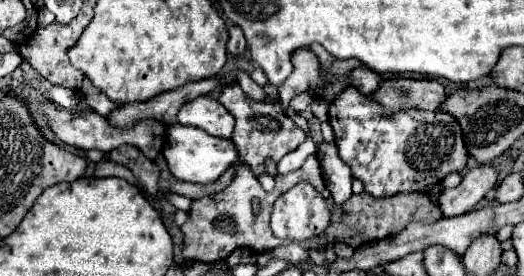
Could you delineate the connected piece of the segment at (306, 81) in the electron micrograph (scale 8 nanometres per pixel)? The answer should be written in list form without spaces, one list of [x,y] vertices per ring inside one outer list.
[[[296,49],[296,53],[292,55],[292,67],[292,75],[278,87],[280,103],[285,114],[292,97],[314,87],[318,89],[324,83],[324,71],[320,69],[320,63],[316,61],[312,49]]]

